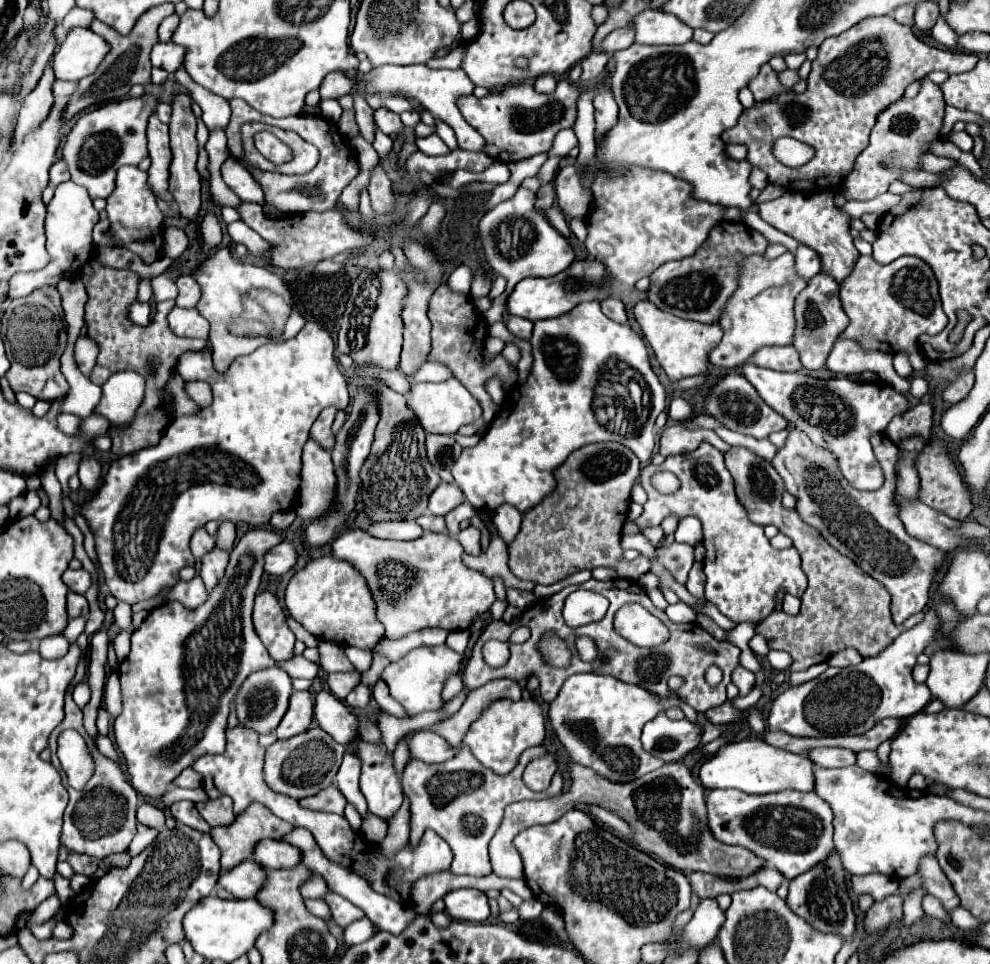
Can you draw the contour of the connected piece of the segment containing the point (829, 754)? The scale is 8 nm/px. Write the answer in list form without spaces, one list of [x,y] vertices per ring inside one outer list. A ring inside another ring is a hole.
[[[818,747],[808,751],[808,757],[818,767],[850,767],[856,763],[856,753],[848,749],[836,749],[836,747]]]

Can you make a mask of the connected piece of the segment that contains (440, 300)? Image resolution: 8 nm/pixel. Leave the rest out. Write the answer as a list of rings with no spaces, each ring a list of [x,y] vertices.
[[[442,283],[430,298],[428,317],[432,324],[432,349],[428,353],[428,361],[438,361],[446,365],[452,375],[480,402],[482,419],[491,423],[498,408],[484,387],[486,379],[498,376],[503,389],[508,390],[517,383],[517,369],[512,369],[504,361],[502,354],[496,356],[494,361],[484,361],[484,341],[488,337],[488,323],[484,315],[474,309],[472,297],[468,293],[454,293],[446,283]]]

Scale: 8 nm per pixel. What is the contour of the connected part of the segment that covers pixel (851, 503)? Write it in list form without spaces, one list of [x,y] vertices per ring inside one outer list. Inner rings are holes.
[[[790,429],[786,443],[782,449],[778,449],[772,465],[782,477],[786,491],[798,497],[796,511],[800,517],[818,529],[822,537],[842,555],[852,559],[864,573],[880,581],[890,591],[892,619],[900,627],[906,617],[924,611],[930,597],[930,587],[938,569],[946,561],[946,553],[918,541],[916,537],[908,537],[898,517],[900,505],[896,503],[896,465],[902,455],[896,443],[892,443],[884,433],[876,433],[872,435],[872,449],[886,477],[884,487],[874,493],[852,489],[840,475],[834,455],[812,445],[812,441],[800,429]]]

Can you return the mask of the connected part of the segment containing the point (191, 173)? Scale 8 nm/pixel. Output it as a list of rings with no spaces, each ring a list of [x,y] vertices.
[[[176,95],[172,101],[172,121],[170,121],[170,143],[172,143],[172,167],[170,167],[170,193],[174,195],[178,203],[178,211],[182,217],[196,221],[200,211],[200,175],[196,171],[196,159],[198,159],[198,141],[196,141],[196,117],[190,109],[192,99],[188,95]]]

